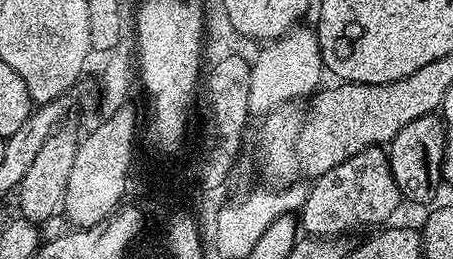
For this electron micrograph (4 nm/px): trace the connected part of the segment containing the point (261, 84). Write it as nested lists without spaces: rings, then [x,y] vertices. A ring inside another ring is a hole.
[[[296,27],[276,41],[266,42],[251,61],[249,79],[249,111],[252,115],[266,115],[280,106],[298,102],[298,97],[310,98],[320,88],[319,76],[324,76],[323,56],[319,34],[314,28]]]

